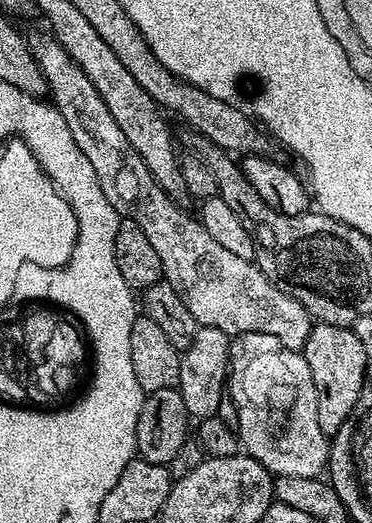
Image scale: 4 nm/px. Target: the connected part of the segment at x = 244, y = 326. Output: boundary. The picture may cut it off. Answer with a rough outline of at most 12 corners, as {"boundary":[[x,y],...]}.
{"boundary":[[50,31],[29,47],[101,194],[197,323],[294,352],[313,323],[157,186]]}

